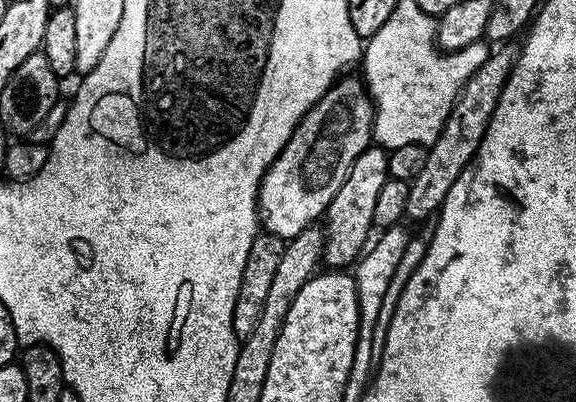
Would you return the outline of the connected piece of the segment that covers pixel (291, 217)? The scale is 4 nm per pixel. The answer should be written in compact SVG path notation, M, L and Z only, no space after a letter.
M353 74L342 75L337 83L325 91L323 98L319 98L319 102L315 102L315 106L307 110L299 126L295 126L287 146L283 146L283 150L261 180L257 191L260 223L264 231L278 236L283 241L288 242L291 238L295 238L295 234L314 227L324 217L331 198L335 198L335 190L343 186L343 178L347 178L355 158L359 158L359 154L363 154L363 150L370 147L373 140L374 101L364 83L358 77L356 80L349 75Z

